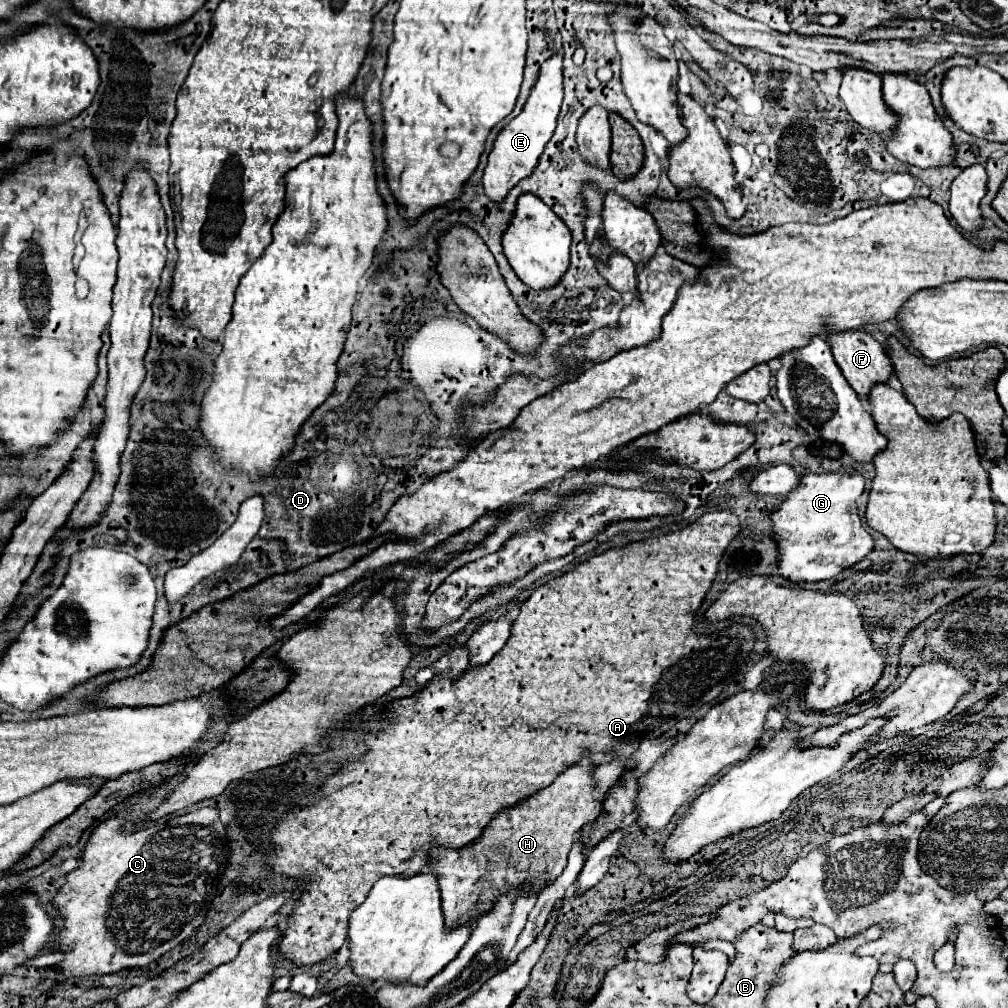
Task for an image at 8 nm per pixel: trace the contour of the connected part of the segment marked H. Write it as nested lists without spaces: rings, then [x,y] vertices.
[[[585,752],[583,758],[565,768],[553,784],[541,788],[527,800],[503,808],[487,824],[475,844],[467,844],[467,848],[463,846],[459,850],[443,846],[429,850],[429,866],[439,878],[447,926],[463,924],[487,912],[499,892],[515,888],[519,880],[535,876],[535,872],[547,872],[547,884],[563,872],[575,834],[601,812],[601,802],[595,798],[597,786],[593,772],[591,754]]]

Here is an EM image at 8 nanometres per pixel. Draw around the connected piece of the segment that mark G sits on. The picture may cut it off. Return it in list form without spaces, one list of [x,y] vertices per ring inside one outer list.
[[[789,464],[771,466],[767,470],[761,470],[755,480],[751,482],[751,490],[757,494],[777,494],[785,496],[783,504],[773,512],[773,532],[775,540],[779,544],[779,574],[789,578],[791,582],[817,582],[817,580],[829,580],[835,578],[841,570],[851,568],[861,558],[865,558],[873,550],[873,538],[871,534],[861,528],[861,518],[857,514],[855,500],[861,496],[865,482],[861,474],[837,474],[837,472],[823,472],[823,474],[805,474],[801,478],[801,472],[797,472]]]

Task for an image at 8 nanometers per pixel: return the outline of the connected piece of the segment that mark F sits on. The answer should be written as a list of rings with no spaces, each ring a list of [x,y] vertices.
[[[847,330],[847,332],[829,332],[827,334],[827,344],[831,346],[833,358],[837,362],[837,366],[841,368],[843,376],[847,378],[847,382],[851,384],[851,388],[861,396],[867,398],[871,384],[877,382],[887,382],[889,374],[893,372],[891,360],[887,356],[887,352],[883,350],[883,346],[865,330]]]

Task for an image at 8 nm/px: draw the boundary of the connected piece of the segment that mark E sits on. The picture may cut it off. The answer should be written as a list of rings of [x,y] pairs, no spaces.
[[[553,54],[549,60],[543,62],[543,66],[539,70],[539,78],[537,78],[535,86],[531,88],[529,98],[523,106],[523,112],[519,116],[515,116],[497,134],[493,150],[489,152],[489,162],[487,162],[485,174],[483,174],[483,188],[485,188],[487,196],[491,196],[491,200],[503,200],[503,196],[507,196],[507,192],[519,180],[527,178],[533,172],[535,162],[539,160],[545,144],[549,142],[549,138],[555,132],[555,122],[559,116],[561,100],[563,100],[563,54]]]

